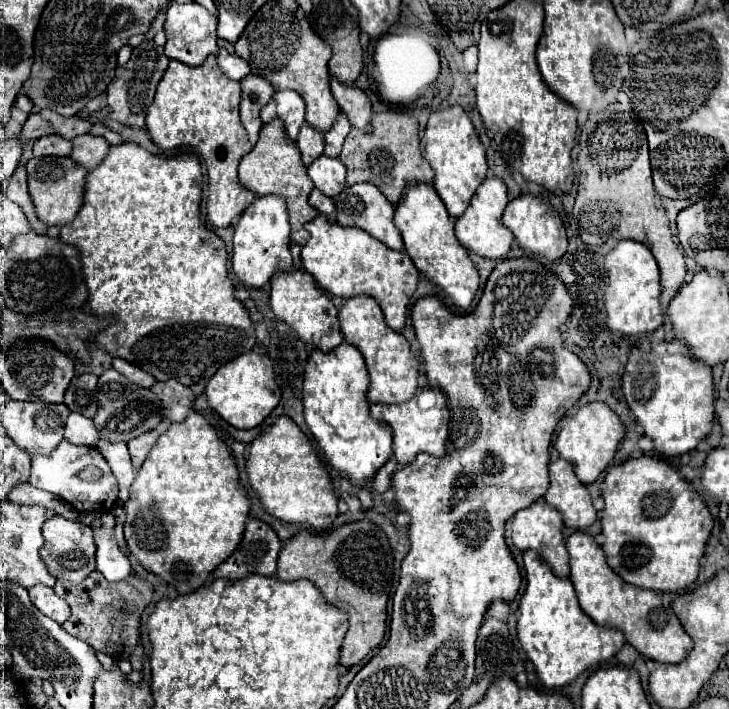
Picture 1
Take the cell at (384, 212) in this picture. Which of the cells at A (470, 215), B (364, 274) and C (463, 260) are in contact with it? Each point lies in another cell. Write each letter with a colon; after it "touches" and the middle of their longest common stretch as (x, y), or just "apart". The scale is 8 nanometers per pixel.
A: apart
B: touches (370, 235)
C: touches (398, 228)

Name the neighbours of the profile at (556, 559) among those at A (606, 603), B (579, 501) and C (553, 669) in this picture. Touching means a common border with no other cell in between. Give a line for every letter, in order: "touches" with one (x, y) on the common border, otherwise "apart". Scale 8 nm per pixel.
A: touches (569, 557)
B: touches (555, 508)
C: touches (546, 563)

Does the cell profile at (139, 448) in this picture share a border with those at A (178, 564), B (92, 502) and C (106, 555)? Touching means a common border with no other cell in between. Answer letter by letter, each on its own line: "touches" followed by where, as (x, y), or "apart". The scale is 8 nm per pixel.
A: touches (149, 451)
B: apart
C: apart

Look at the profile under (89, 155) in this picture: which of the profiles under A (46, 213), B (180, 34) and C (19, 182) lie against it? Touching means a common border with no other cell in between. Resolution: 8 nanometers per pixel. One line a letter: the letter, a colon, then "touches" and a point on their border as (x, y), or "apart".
A: touches (78, 163)
B: apart
C: apart

